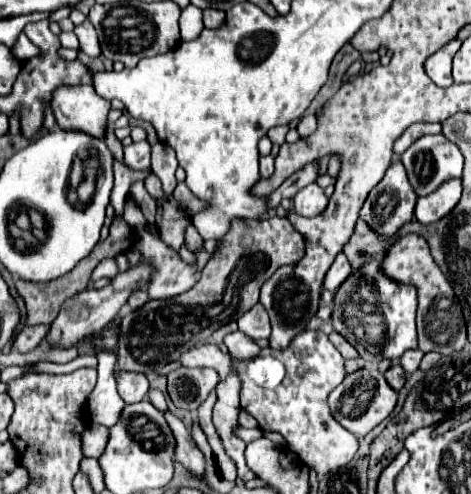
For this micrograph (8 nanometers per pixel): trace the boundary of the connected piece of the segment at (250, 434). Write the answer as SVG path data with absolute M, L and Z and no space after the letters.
M240 425L234 427L234 433L236 433L236 437L244 439L246 443L252 443L254 439L260 439L260 437L262 437L262 431L260 431L260 429L244 429L244 427L240 427Z

